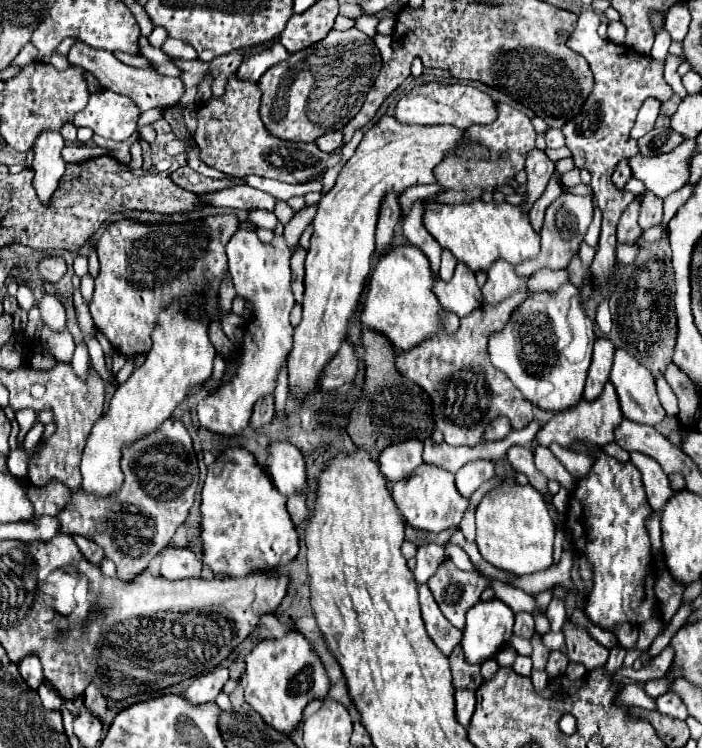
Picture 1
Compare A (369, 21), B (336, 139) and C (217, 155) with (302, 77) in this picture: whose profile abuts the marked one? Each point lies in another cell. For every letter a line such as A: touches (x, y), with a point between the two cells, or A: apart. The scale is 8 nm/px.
A: touches (363, 32)
B: touches (328, 132)
C: touches (266, 127)

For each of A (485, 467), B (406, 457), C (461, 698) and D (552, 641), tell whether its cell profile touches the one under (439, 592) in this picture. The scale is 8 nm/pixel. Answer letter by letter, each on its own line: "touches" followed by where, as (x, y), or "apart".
A: apart
B: apart
C: apart
D: apart

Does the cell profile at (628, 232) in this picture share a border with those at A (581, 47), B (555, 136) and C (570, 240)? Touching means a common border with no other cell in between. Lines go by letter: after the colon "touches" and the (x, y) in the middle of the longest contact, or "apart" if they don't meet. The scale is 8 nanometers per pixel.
A: touches (620, 217)
B: apart
C: apart

